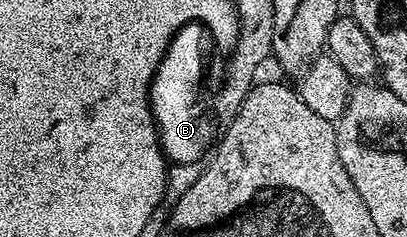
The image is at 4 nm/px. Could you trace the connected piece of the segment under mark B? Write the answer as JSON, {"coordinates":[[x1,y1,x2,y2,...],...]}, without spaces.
{"coordinates":[[202,22,182,25,170,40,160,67,150,84,150,107,158,128,159,144,167,160,186,167,198,163,214,133,214,119,200,99,204,77,204,51,202,45,209,40,209,32]]}

